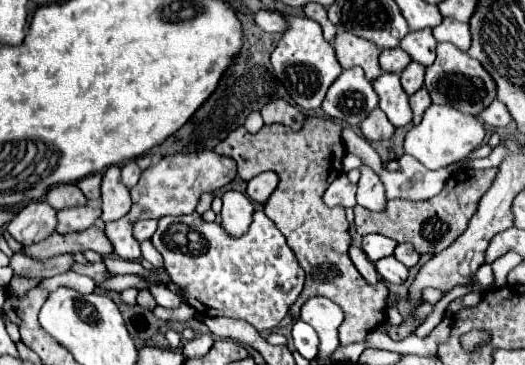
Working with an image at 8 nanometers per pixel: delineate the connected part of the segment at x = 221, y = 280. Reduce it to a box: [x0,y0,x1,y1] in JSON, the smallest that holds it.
[152,209,304,333]

